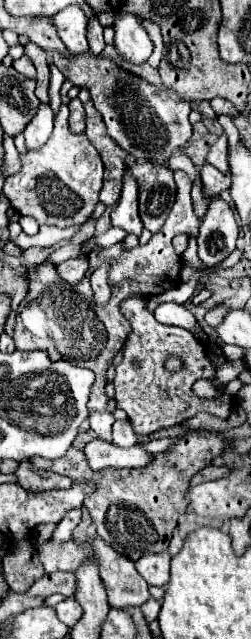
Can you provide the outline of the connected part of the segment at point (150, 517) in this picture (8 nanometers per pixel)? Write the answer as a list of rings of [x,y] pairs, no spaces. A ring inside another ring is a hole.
[[[190,432],[184,438],[180,438],[174,448],[154,454],[152,462],[144,468],[108,468],[108,480],[104,480],[102,472],[92,472],[88,468],[84,452],[76,450],[74,446],[66,452],[66,456],[58,460],[46,460],[46,458],[32,458],[38,468],[64,474],[72,482],[78,480],[94,480],[98,484],[98,490],[92,494],[92,506],[86,506],[92,522],[96,526],[98,536],[114,548],[118,554],[128,556],[128,560],[136,562],[148,552],[164,552],[168,548],[168,542],[172,538],[172,530],[178,524],[178,518],[186,512],[186,490],[190,486],[190,478],[206,468],[214,456],[220,456],[224,448],[224,438],[216,432]],[[116,506],[116,524],[106,524],[110,510]]]

